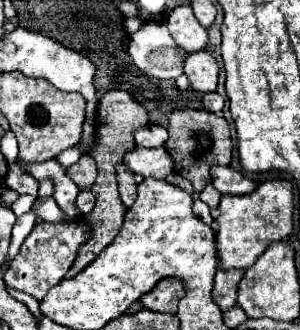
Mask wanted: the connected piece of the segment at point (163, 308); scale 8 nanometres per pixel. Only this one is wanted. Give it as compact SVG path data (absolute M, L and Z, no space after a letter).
M166 278L160 280L154 290L150 290L148 294L144 294L140 298L140 302L148 308L148 310L156 310L156 312L166 312L166 314L176 314L178 310L178 302L184 296L184 284L180 280L174 278Z

